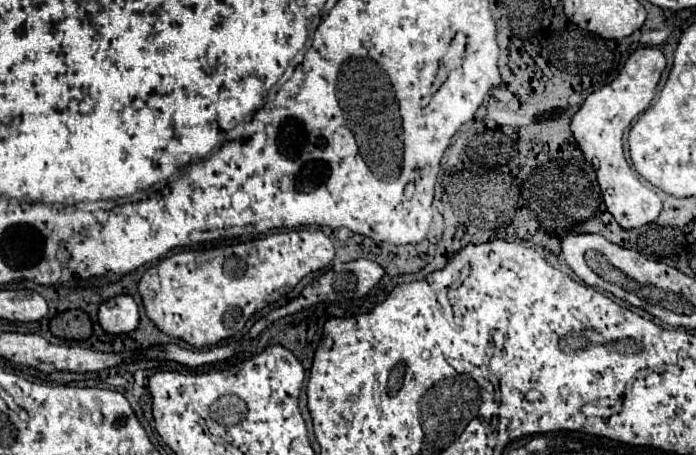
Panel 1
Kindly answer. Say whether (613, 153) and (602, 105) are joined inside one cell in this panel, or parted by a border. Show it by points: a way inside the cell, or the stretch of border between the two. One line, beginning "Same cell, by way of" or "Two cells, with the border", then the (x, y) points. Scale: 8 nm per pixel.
Same cell, by way of (596, 139)

